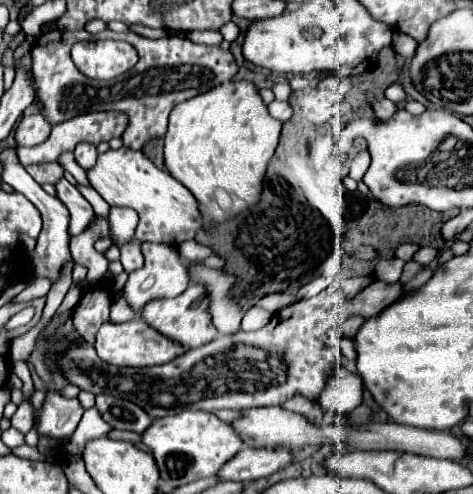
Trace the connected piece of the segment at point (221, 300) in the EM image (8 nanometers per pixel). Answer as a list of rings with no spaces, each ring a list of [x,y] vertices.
[[[187,263],[187,271],[191,279],[199,285],[203,285],[207,291],[207,313],[213,319],[215,329],[221,335],[231,335],[239,331],[239,323],[243,319],[243,313],[239,309],[239,301],[235,297],[229,297],[229,291],[235,285],[235,275],[223,273],[223,269],[213,269],[207,265],[193,265]]]

